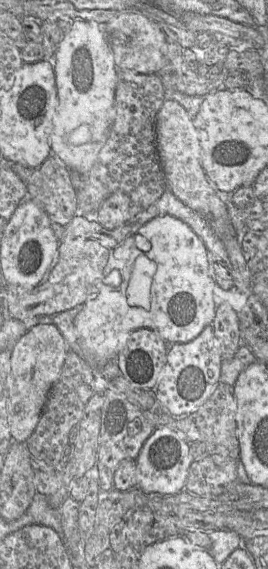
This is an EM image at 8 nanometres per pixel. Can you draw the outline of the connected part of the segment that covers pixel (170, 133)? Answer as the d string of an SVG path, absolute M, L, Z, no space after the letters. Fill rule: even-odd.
M166 99L160 108L156 120L156 146L162 170L171 192L189 208L200 214L210 225L215 235L223 243L229 257L234 285L229 290L215 284L213 297L216 308L228 302L239 313L252 293L248 261L241 243L230 221L226 204L211 187L202 164L202 146L199 133L193 124L193 118L175 100Z

